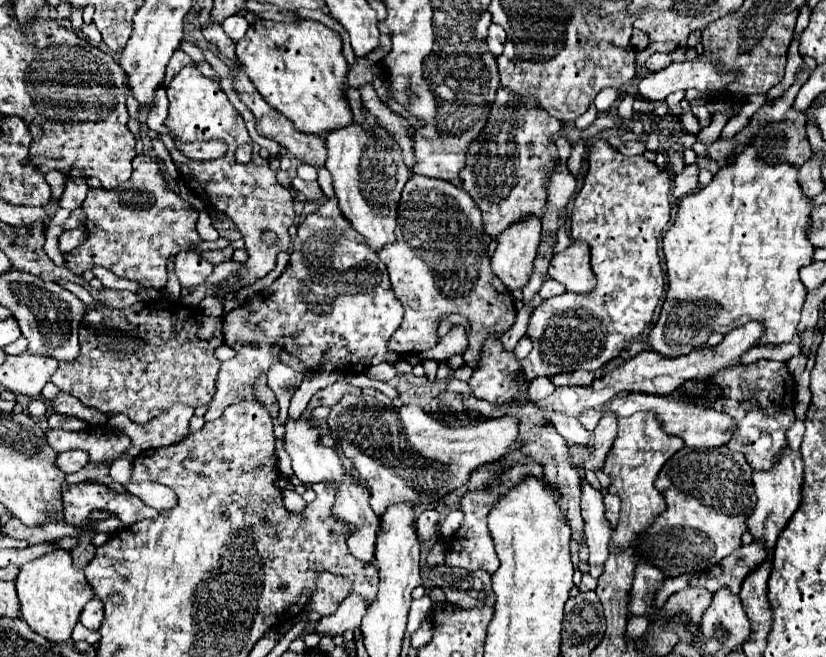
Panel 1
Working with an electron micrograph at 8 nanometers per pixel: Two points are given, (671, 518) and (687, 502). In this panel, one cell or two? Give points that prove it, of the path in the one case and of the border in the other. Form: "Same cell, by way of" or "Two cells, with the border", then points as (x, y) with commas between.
Same cell, by way of (680, 512)

